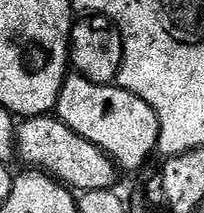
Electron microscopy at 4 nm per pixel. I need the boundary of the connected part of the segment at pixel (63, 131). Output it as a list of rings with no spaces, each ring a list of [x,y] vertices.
[[[52,114],[30,116],[19,121],[16,130],[16,156],[24,159],[29,169],[47,172],[77,193],[117,187],[116,163],[102,149],[94,146],[94,142],[74,134],[70,126],[66,126]]]

